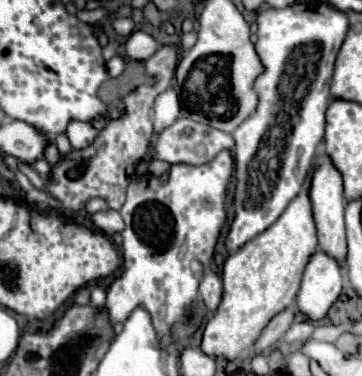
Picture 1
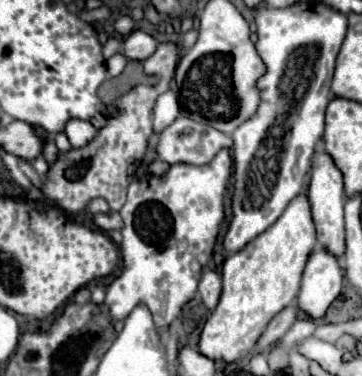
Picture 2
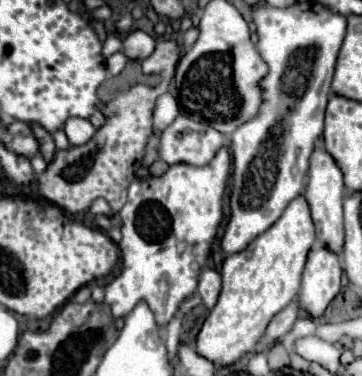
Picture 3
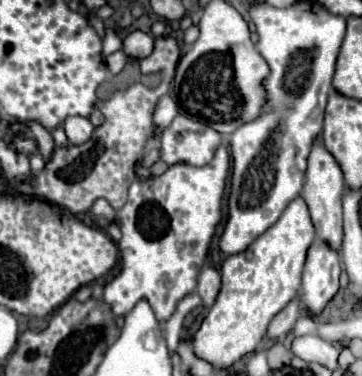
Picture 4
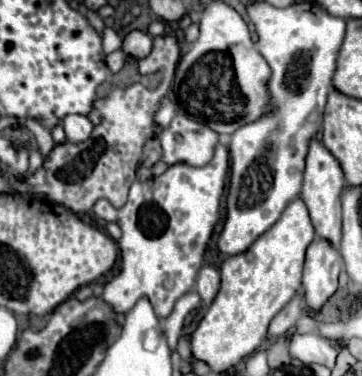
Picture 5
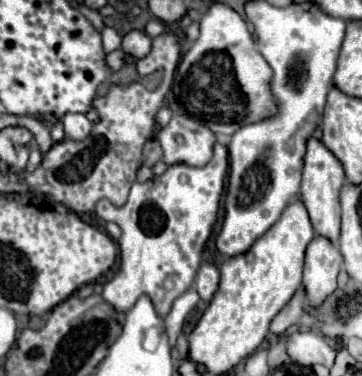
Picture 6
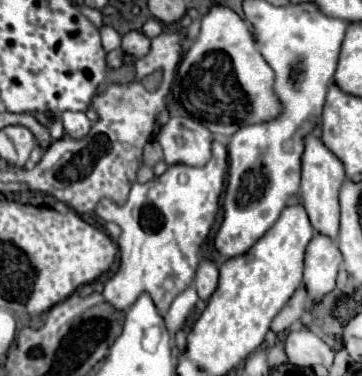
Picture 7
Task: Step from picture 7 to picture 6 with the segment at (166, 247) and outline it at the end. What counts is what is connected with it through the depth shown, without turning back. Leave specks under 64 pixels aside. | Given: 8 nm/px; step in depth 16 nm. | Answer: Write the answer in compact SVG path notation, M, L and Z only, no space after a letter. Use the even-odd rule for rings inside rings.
M216 142L214 156L206 166L194 168L174 164L162 176L144 184L134 182L124 206L114 206L110 200L100 200L96 204L94 212L98 218L116 222L122 228L118 240L120 270L104 286L102 296L106 302L110 302L118 312L126 312L142 294L148 294L158 314L168 314L172 302L194 282L202 246L206 244L218 216L226 172L228 148Z

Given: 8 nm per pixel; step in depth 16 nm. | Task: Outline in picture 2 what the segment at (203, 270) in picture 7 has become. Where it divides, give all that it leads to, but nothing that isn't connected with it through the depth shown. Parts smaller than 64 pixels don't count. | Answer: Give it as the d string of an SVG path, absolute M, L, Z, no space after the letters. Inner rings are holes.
M206 268L200 276L200 284L198 284L198 294L202 298L202 302L206 304L208 310L212 310L216 304L218 304L218 298L220 298L220 292L222 292L222 280L220 280L220 274Z

